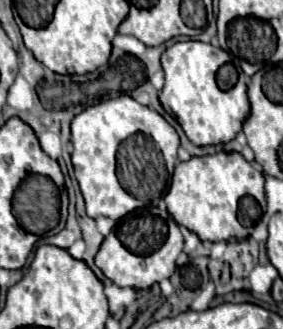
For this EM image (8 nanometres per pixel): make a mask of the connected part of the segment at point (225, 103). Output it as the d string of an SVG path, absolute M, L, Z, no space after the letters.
M193 40L175 42L161 56L161 64L165 70L165 86L159 92L161 106L179 122L179 126L195 146L215 146L231 142L241 132L243 122L251 114L246 79L244 77L237 82L235 66L227 64L231 58L221 48Z

